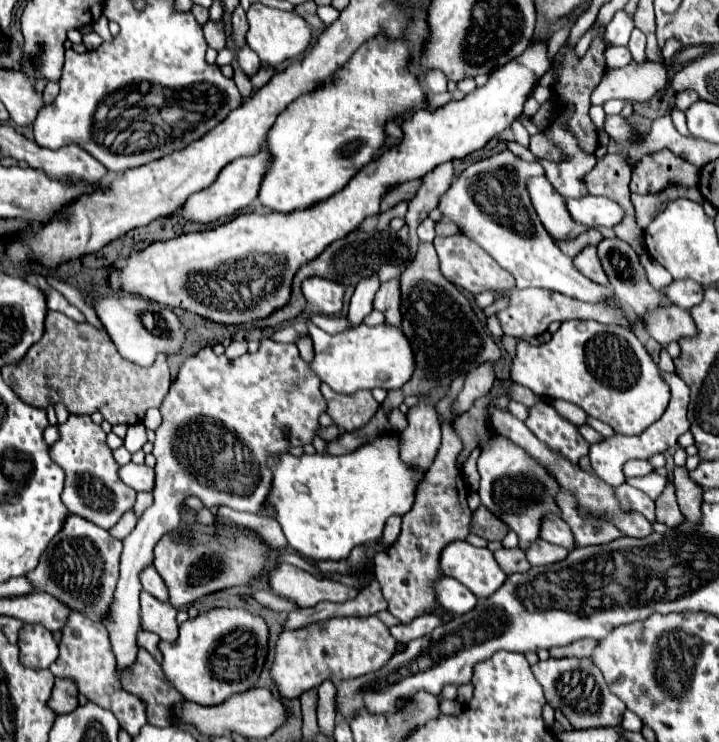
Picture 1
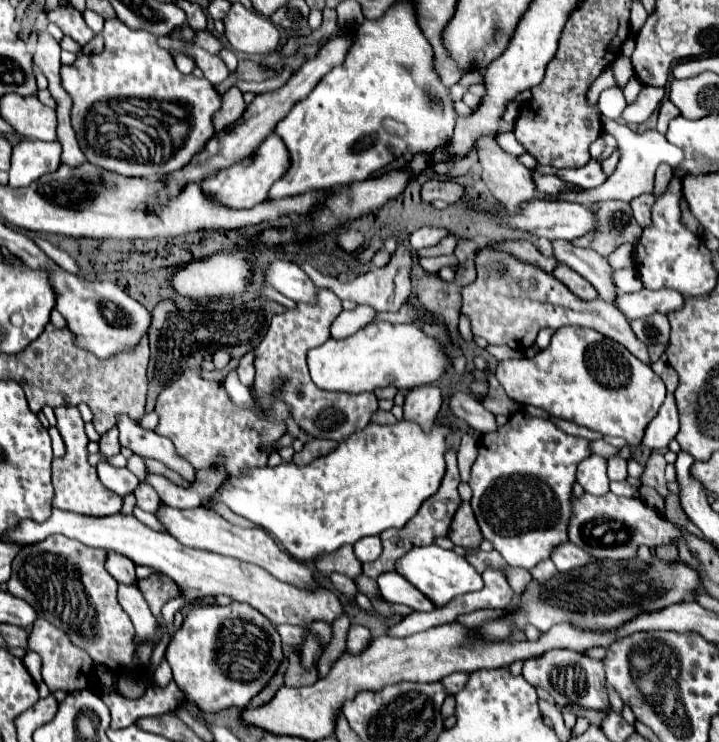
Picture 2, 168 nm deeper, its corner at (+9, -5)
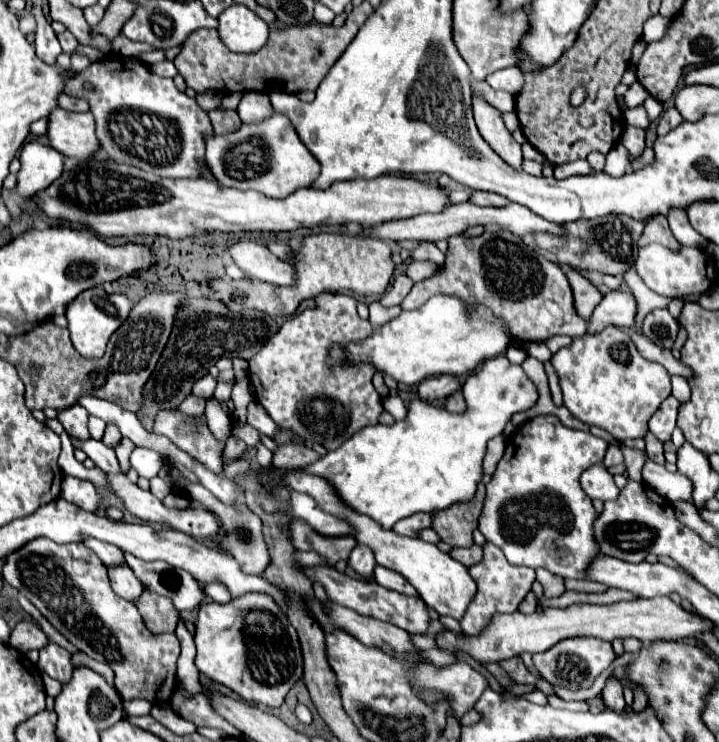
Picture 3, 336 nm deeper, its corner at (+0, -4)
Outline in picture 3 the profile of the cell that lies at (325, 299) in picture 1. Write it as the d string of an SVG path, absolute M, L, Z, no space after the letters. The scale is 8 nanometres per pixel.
M240 240L228 248L236 266L250 278L258 278L270 284L292 284L294 282L294 268L276 258L266 246L250 240Z

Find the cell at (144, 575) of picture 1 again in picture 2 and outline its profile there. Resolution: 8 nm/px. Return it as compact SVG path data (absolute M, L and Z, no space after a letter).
M109 553L107 555L107 571L125 585L137 585L137 575L135 575L135 563L131 563L131 559L119 555L119 553Z

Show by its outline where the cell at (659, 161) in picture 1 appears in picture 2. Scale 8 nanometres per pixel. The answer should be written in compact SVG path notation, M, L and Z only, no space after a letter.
M643 193L639 197L635 197L631 201L631 209L633 209L633 215L637 219L637 223L641 227L647 227L651 223L651 205L655 203L657 195L651 195L651 193Z

